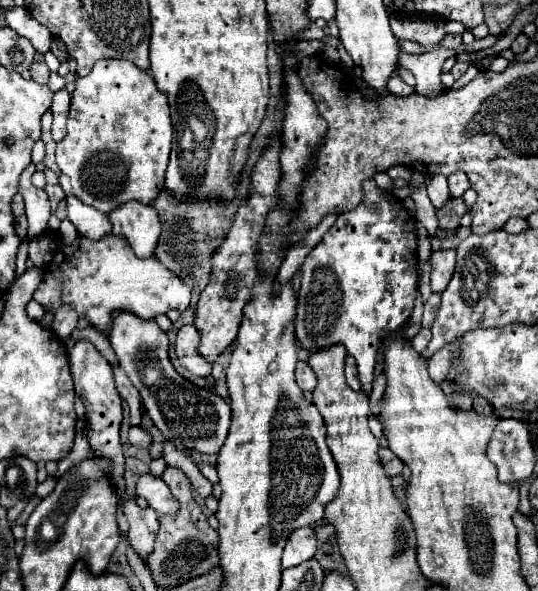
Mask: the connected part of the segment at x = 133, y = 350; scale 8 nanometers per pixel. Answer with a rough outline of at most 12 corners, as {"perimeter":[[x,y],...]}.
{"perimeter":[[156,321],[108,341],[162,437],[216,455],[230,405],[174,369]]}

